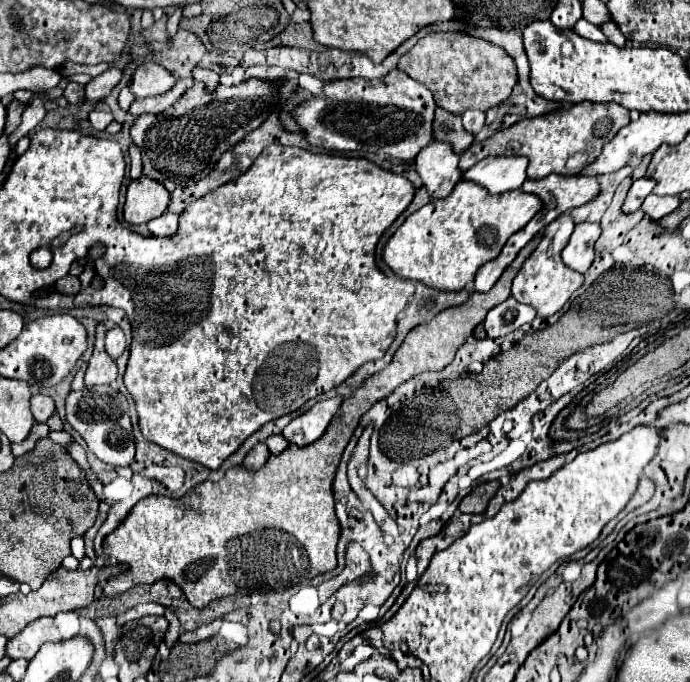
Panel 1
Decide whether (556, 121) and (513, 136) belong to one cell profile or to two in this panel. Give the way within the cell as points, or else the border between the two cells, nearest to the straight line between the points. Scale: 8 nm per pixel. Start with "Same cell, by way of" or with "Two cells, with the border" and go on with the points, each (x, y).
Same cell, by way of (535, 124)

